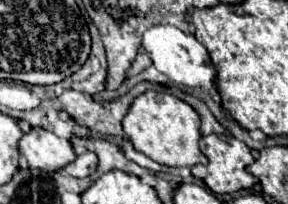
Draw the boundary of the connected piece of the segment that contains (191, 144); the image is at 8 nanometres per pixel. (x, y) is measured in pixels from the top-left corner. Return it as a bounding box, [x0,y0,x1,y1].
[122,90,206,166]

